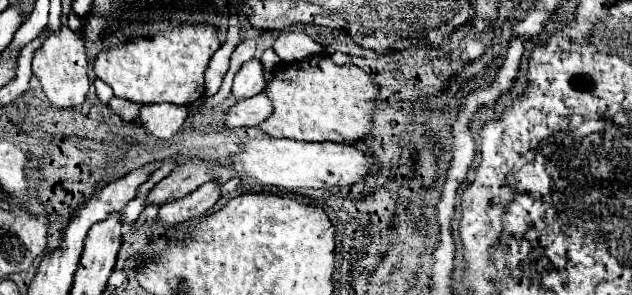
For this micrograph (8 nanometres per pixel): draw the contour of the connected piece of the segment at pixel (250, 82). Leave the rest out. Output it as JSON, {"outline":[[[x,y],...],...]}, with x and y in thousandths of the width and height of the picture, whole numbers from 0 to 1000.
{"outline":[[[397,200],[384,214],[384,227],[375,241],[366,322],[378,336],[400,329],[419,302],[419,268],[416,268],[416,220],[410,200]]]}

